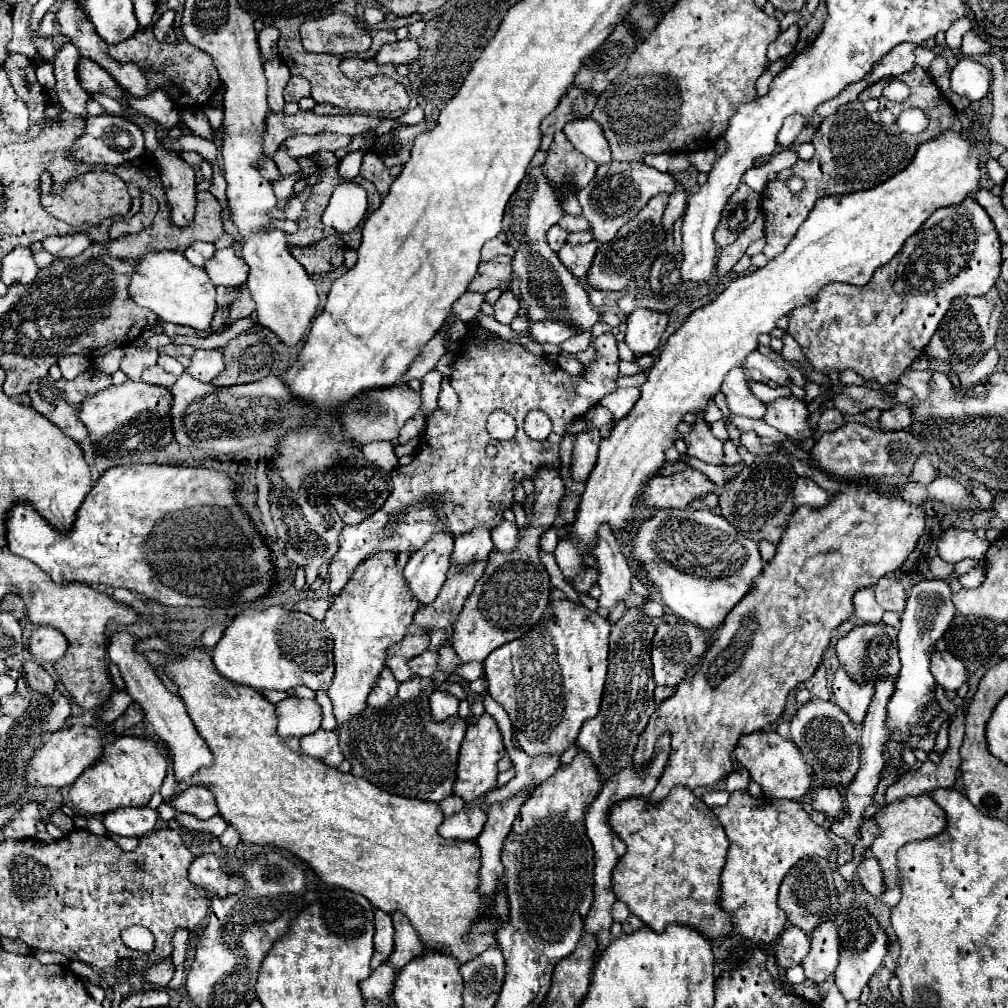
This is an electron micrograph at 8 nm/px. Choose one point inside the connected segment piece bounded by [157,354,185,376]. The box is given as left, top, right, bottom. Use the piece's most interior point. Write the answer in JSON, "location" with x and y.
{"location":[169,363]}

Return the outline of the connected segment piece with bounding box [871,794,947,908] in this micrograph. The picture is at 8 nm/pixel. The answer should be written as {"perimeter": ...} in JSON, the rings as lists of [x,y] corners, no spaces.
{"perimeter":[[[919,794],[919,796],[905,796],[893,804],[887,804],[875,814],[877,824],[881,826],[881,834],[871,844],[871,852],[875,858],[879,858],[879,864],[883,868],[885,876],[885,892],[881,900],[887,906],[895,906],[901,898],[901,886],[899,886],[899,868],[897,868],[897,850],[905,846],[911,840],[927,840],[933,836],[939,836],[947,828],[947,816],[943,808],[933,800],[931,794]]]}

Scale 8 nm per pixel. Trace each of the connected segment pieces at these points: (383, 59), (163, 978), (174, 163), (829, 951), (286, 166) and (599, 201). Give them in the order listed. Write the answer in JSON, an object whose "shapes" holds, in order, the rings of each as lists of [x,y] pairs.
{"shapes":[[[[397,40],[397,42],[391,42],[391,44],[385,44],[381,46],[381,50],[377,52],[377,60],[381,64],[411,64],[413,60],[419,58],[419,52],[421,52],[421,46],[417,40]]],[[[171,958],[163,960],[163,962],[157,962],[157,964],[151,964],[149,968],[141,970],[141,978],[149,984],[155,984],[155,986],[167,986],[169,980],[173,978]]],[[[163,146],[153,154],[159,164],[165,198],[171,210],[171,224],[185,228],[195,216],[195,170]]],[[[831,922],[819,924],[815,932],[811,932],[811,950],[803,958],[805,978],[815,984],[823,984],[837,968],[839,960],[839,936]]],[[[281,146],[279,150],[277,150],[277,154],[275,154],[275,164],[277,164],[277,168],[279,168],[279,172],[281,172],[281,176],[289,176],[289,174],[295,174],[295,172],[299,172],[301,170],[301,166],[299,166],[299,162],[295,160],[295,158],[291,158],[289,156],[289,152],[287,152],[287,146]]],[[[611,162],[597,168],[595,178],[579,190],[577,200],[581,204],[583,216],[591,222],[595,240],[607,242],[615,236],[615,232],[633,220],[639,210],[657,194],[673,194],[677,190],[677,184],[671,174],[663,174],[647,164],[641,162]]]]}

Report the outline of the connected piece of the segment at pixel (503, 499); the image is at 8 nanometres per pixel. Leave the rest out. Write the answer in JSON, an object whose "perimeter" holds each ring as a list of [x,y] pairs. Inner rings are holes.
{"perimeter":[[[611,332],[601,334],[595,340],[595,350],[595,362],[581,376],[569,376],[545,360],[545,356],[533,356],[517,344],[499,340],[499,344],[475,346],[471,340],[465,340],[449,376],[461,406],[455,414],[435,410],[429,416],[421,436],[421,448],[411,464],[397,466],[391,472],[393,492],[385,504],[361,524],[343,528],[339,552],[329,566],[329,590],[341,592],[355,568],[373,554],[413,554],[441,530],[457,538],[477,526],[499,526],[503,512],[513,508],[515,484],[521,484],[523,478],[533,480],[541,468],[559,468],[559,442],[567,424],[583,416],[607,392],[615,390],[615,378],[619,376],[615,336]],[[493,410],[503,410],[515,418],[517,432],[513,440],[495,440],[489,436],[485,424]],[[531,410],[545,412],[553,422],[549,438],[541,442],[531,440],[523,430],[523,420]],[[487,444],[497,446],[499,452],[495,458],[487,458]]]}

